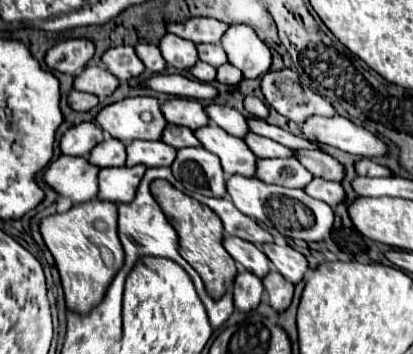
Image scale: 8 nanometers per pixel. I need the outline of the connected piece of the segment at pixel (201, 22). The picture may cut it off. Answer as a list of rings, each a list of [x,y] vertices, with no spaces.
[[[192,17],[182,23],[170,23],[166,27],[168,33],[194,41],[194,43],[220,43],[220,37],[228,29],[226,23],[210,17]]]

